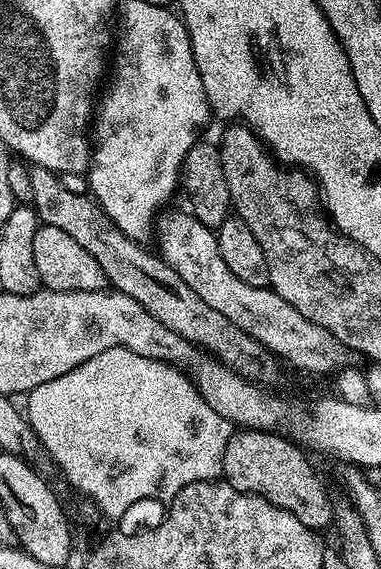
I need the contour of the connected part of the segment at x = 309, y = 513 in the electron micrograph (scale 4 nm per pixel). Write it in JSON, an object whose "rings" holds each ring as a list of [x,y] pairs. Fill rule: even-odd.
{"rings":[[[240,428],[232,432],[227,444],[222,476],[237,491],[256,493],[277,507],[288,509],[310,529],[323,531],[327,524],[332,524],[333,506],[327,502],[327,493],[314,467],[307,462],[308,454],[298,444],[295,446],[290,443],[295,444],[275,431]]]}

